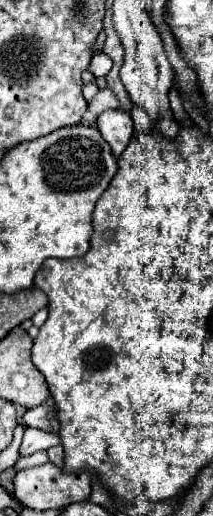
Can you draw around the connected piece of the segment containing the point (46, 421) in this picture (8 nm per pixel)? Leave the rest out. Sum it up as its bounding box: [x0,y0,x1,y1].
[21,397,59,433]

